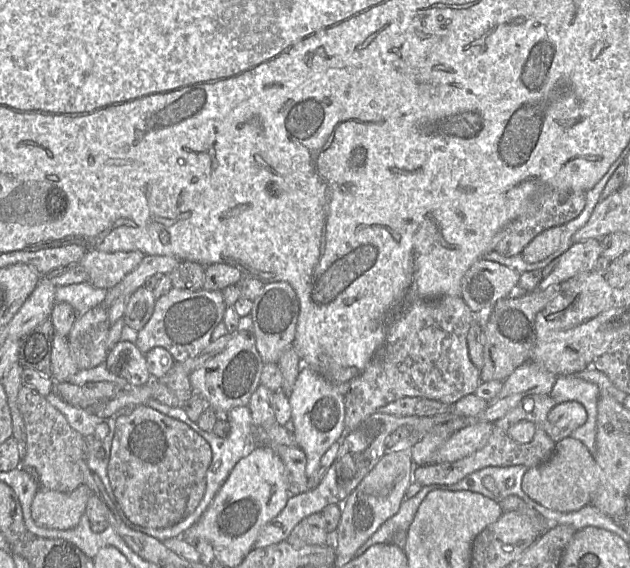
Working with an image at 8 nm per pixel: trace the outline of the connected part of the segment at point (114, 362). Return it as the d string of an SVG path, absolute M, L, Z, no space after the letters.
M122 341L108 352L106 358L107 369L133 386L149 384L153 378L147 368L146 356L135 343Z

